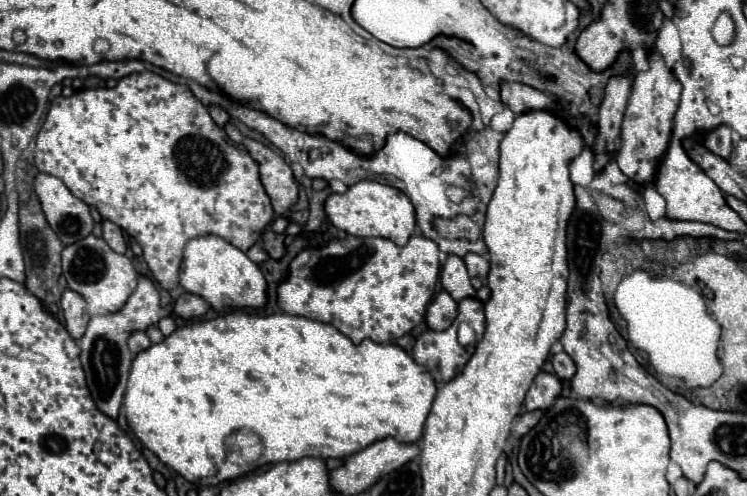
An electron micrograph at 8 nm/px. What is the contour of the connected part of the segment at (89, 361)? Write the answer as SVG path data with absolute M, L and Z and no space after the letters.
M139 275L139 285L135 293L129 297L129 301L123 305L123 309L119 309L117 313L95 315L89 319L87 331L79 341L81 363L87 375L87 385L91 389L91 395L97 403L97 409L109 415L111 419L117 419L123 393L125 393L125 385L127 385L127 377L129 377L129 369L131 369L131 361L133 361L133 355L129 353L129 347L127 347L127 337L133 331L145 331L147 327L157 325L161 317L165 317L165 311L159 305L157 287L153 285L149 277Z

